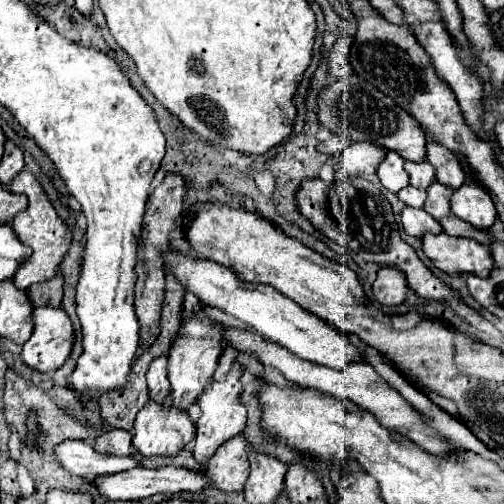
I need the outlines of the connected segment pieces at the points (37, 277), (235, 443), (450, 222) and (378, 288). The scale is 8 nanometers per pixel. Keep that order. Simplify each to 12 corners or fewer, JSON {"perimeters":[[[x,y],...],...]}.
{"perimeters":[[[26,170],[8,188],[28,196],[12,228],[32,256],[14,274],[26,290],[58,272],[72,232]],[[244,434],[214,452],[206,466],[214,488],[240,492],[250,468]],[[454,214],[440,220],[450,236],[466,236],[488,246],[486,232],[458,220]],[[380,268],[372,284],[380,304],[398,306],[406,280],[394,268]]]}

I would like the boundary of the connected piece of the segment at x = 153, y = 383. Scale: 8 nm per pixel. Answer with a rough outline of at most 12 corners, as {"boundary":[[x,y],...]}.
{"boundary":[[168,358],[152,360],[146,378],[150,400],[162,404],[170,394]]}

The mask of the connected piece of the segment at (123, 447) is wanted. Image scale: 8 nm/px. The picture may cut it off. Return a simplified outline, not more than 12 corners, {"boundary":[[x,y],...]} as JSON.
{"boundary":[[110,430],[94,440],[100,454],[130,456],[132,434]]}

